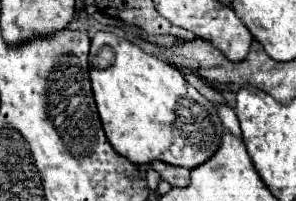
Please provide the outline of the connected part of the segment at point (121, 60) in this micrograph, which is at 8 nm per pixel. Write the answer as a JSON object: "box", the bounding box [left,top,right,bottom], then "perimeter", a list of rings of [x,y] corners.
{"box":[90,32,224,168],"perimeter":[[[96,32],[90,46],[90,80],[108,142],[132,164],[162,160],[196,168],[216,152],[224,126],[214,106],[166,60],[158,60],[114,32]]]}

